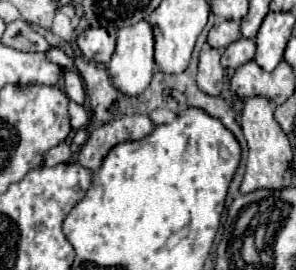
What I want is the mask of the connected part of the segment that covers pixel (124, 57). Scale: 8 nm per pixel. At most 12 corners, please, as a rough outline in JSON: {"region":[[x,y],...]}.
{"region":[[148,21],[118,31],[108,73],[114,87],[140,95],[154,75]]}

